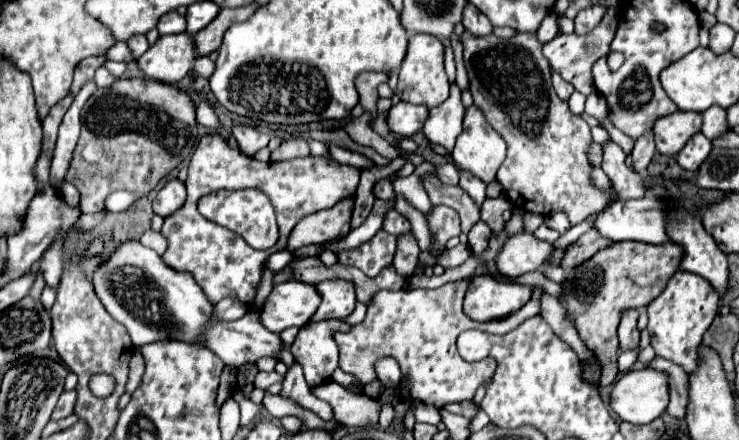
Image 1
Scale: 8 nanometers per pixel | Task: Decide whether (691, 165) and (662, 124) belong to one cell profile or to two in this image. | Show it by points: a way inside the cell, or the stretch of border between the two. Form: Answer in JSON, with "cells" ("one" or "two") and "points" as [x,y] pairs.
{"cells":"two","points":[[675,157],[680,152],[680,149],[683,149],[684,145],[687,144],[687,142],[691,140],[691,138],[695,136],[696,133],[700,132]]}

